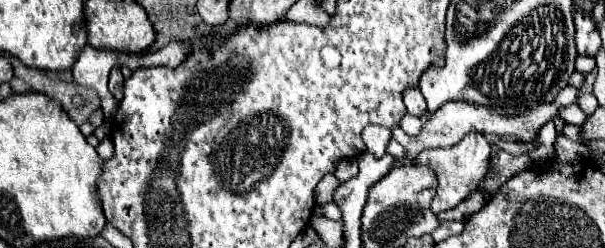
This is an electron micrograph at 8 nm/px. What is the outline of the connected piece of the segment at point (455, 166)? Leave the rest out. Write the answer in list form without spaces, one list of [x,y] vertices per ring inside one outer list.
[[[477,132],[467,134],[455,146],[421,152],[413,162],[431,166],[439,178],[439,188],[437,188],[437,194],[431,202],[431,210],[435,214],[439,214],[443,210],[455,208],[461,200],[465,200],[475,190],[475,186],[485,178],[485,174],[489,170],[489,158],[491,158],[491,144],[487,142],[487,138],[483,134],[477,134]]]

